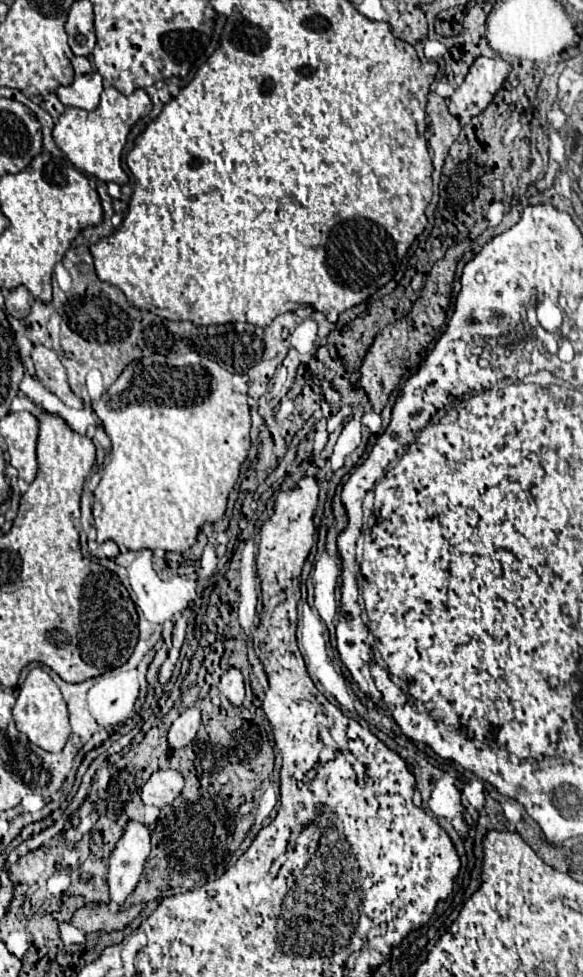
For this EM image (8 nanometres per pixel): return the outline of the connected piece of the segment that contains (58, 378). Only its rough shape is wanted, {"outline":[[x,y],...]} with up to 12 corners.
{"outline":[[32,349],[36,379],[64,405],[82,407],[52,349]]}

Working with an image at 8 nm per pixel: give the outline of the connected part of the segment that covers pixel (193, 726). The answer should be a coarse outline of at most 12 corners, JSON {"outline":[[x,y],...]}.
{"outline":[[186,709],[168,731],[170,751],[196,737],[200,711]]}

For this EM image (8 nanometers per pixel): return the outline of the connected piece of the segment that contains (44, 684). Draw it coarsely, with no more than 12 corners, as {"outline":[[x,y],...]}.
{"outline":[[44,669],[28,673],[14,705],[16,729],[62,751],[68,709]]}

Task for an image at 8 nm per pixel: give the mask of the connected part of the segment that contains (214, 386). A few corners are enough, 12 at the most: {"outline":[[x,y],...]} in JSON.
{"outline":[[190,351],[94,403],[98,543],[190,549],[252,445],[250,379]]}

